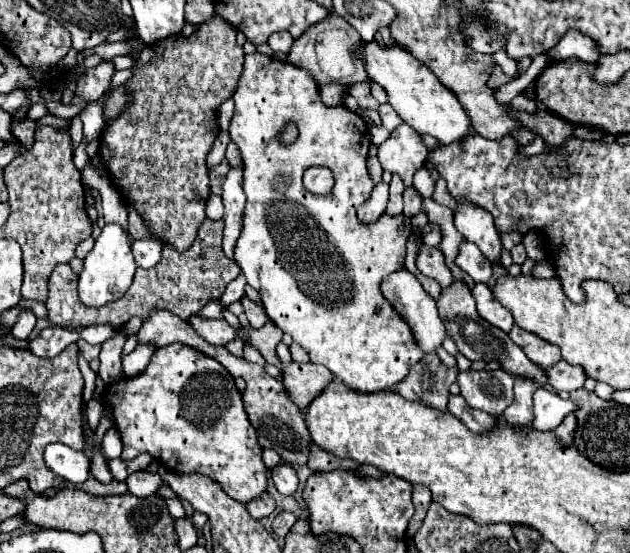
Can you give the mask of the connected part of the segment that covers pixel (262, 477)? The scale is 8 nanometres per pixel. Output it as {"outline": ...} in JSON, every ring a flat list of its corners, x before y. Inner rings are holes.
{"outline":[[183,344,159,348,153,354,151,364,141,374,123,376,123,380,115,380,105,386,103,408,113,418,113,424,121,434,121,460,133,460,145,452,161,462,169,472,203,474,215,480,233,500,241,504,249,504,267,490,267,468,261,460,261,446,257,442,255,428,247,418,243,396,237,390,233,376,217,360,205,356,203,352]]}

